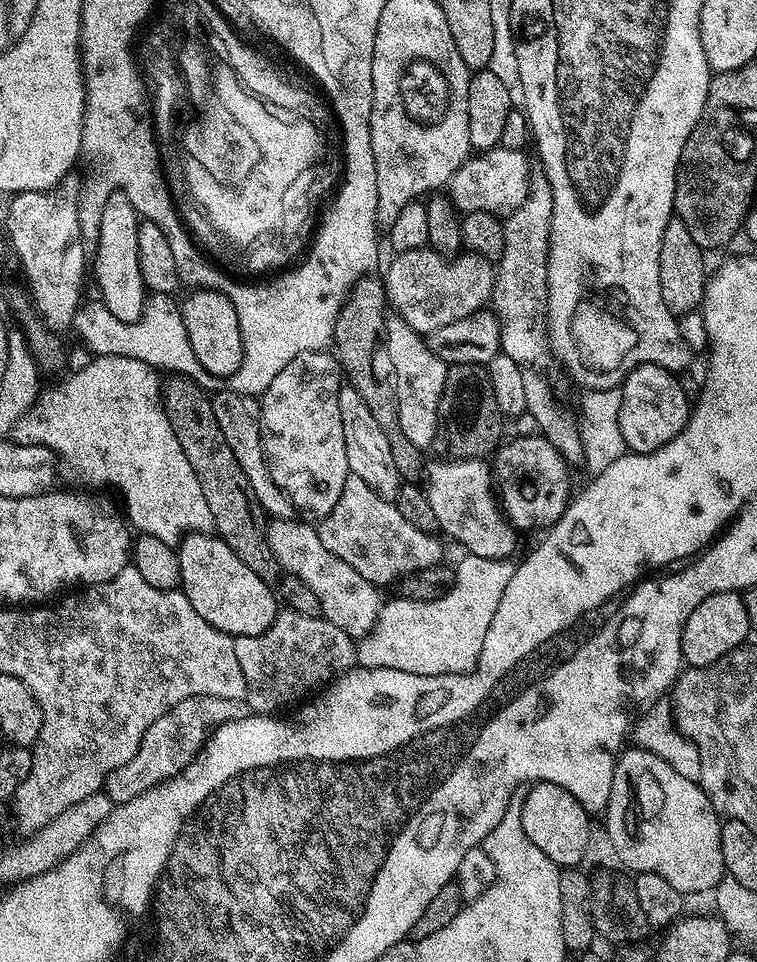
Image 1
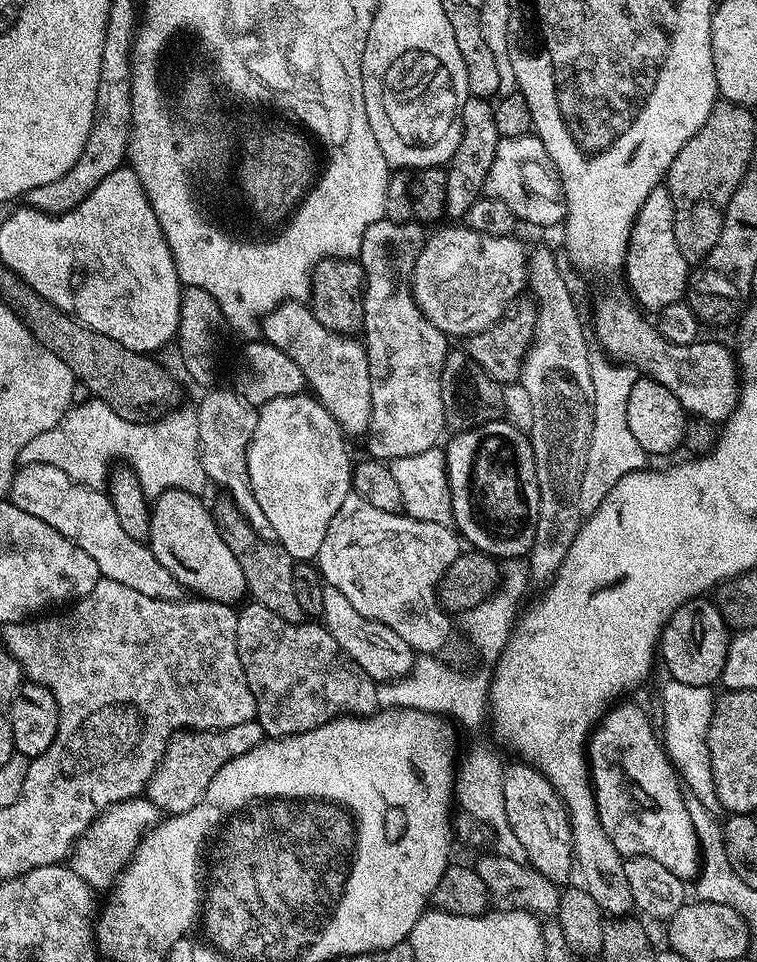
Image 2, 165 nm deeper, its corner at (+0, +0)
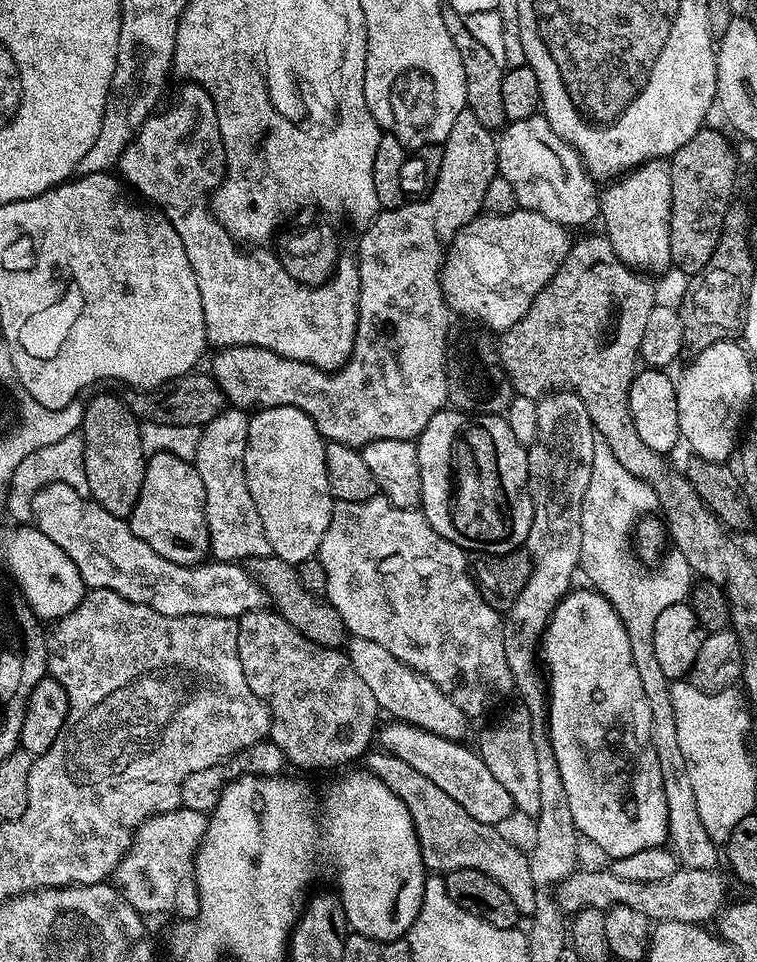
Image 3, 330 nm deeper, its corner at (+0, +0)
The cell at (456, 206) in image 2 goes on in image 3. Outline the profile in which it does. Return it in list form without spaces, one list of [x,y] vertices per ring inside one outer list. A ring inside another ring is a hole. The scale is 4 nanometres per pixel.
[[[468,107],[462,110],[462,114],[458,114],[457,121],[454,122],[453,129],[450,130],[447,140],[442,144],[444,157],[442,158],[442,166],[440,173],[436,179],[436,184],[432,187],[431,193],[423,198],[413,199],[411,202],[405,202],[398,208],[385,208],[379,214],[371,218],[369,227],[360,236],[360,252],[355,253],[356,261],[359,262],[358,278],[360,279],[360,301],[358,302],[359,318],[356,320],[356,341],[352,347],[350,358],[342,365],[341,368],[334,372],[324,372],[320,368],[310,366],[306,362],[298,362],[294,358],[286,358],[274,354],[274,350],[266,350],[262,346],[234,346],[233,348],[222,348],[213,351],[212,368],[210,375],[216,379],[216,384],[222,390],[224,399],[233,408],[241,410],[256,410],[266,408],[281,408],[282,406],[292,406],[298,410],[302,410],[314,422],[314,426],[324,437],[325,441],[333,444],[345,444],[351,448],[360,450],[365,444],[374,442],[375,440],[385,440],[386,438],[398,438],[399,440],[415,441],[422,434],[422,430],[426,430],[426,422],[430,422],[430,418],[434,418],[434,414],[442,411],[448,404],[448,391],[446,390],[446,350],[448,349],[448,333],[450,331],[450,323],[448,324],[448,316],[450,317],[450,309],[444,300],[444,291],[440,285],[440,269],[444,267],[444,257],[446,255],[446,245],[451,241],[464,224],[468,224],[476,216],[481,215],[484,199],[486,198],[486,186],[490,186],[490,182],[498,174],[496,166],[496,142],[497,137],[494,135],[493,129],[482,126],[482,122],[478,122],[478,118],[474,118],[474,114]]]

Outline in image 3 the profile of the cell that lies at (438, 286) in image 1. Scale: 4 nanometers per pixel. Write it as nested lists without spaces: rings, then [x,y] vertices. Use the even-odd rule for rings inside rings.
[[[519,206],[510,214],[476,216],[456,231],[444,257],[444,267],[440,269],[440,285],[449,309],[453,313],[461,312],[469,316],[464,318],[479,322],[496,334],[514,326],[514,322],[527,314],[534,298],[562,266],[570,247],[568,236],[569,229],[563,228],[558,222],[550,222],[550,218],[542,218],[542,214]]]

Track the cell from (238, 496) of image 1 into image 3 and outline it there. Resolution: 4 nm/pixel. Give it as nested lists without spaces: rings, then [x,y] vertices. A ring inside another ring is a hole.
[[[271,555],[256,556],[253,560],[247,561],[246,567],[248,573],[254,578],[254,582],[262,586],[271,607],[283,620],[290,622],[290,626],[294,626],[298,634],[306,634],[306,638],[310,638],[310,642],[318,642],[318,646],[339,649],[345,647],[350,633],[344,627],[342,614],[338,614],[338,610],[334,610],[334,606],[329,604],[327,599],[309,594],[306,586],[302,586],[293,565],[286,563],[282,558]]]

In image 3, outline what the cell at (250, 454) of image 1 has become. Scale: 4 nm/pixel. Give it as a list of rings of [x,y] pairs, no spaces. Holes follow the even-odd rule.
[[[228,406],[218,418],[200,429],[194,463],[206,490],[204,509],[208,523],[208,550],[216,562],[247,562],[256,556],[272,555],[270,542],[266,542],[266,530],[262,530],[262,518],[258,518],[258,506],[254,506],[250,486],[246,486],[244,459],[249,419],[247,411]]]

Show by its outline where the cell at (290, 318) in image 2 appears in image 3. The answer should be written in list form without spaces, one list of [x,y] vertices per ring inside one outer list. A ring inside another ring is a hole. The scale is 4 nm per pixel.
[[[181,84],[172,105],[165,112],[160,110],[149,116],[148,121],[136,131],[135,138],[128,143],[122,154],[118,172],[129,189],[137,188],[145,196],[143,199],[163,212],[174,230],[178,230],[178,238],[182,238],[182,246],[186,246],[186,258],[190,258],[194,278],[198,278],[198,294],[202,294],[209,345],[216,350],[234,346],[262,346],[266,350],[274,350],[274,354],[306,362],[324,372],[336,371],[350,358],[356,341],[356,320],[360,317],[359,262],[355,255],[341,255],[329,280],[312,287],[290,278],[275,251],[267,252],[264,246],[245,250],[233,240],[210,211],[208,188],[216,186],[221,172],[225,170],[221,163],[218,117],[214,102],[200,84]]]

